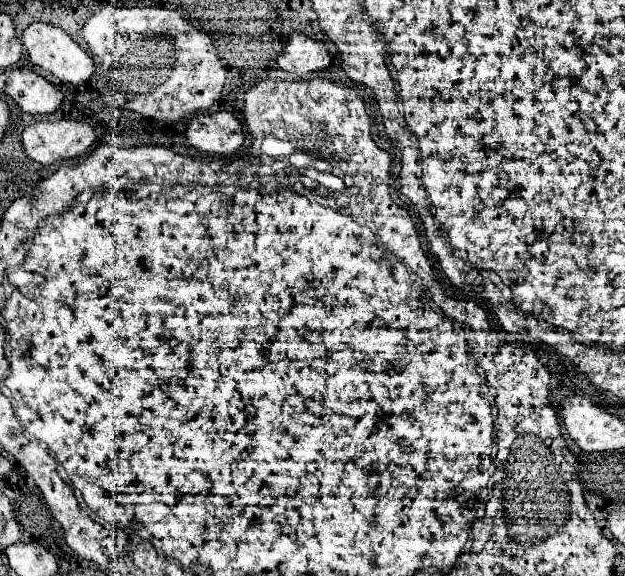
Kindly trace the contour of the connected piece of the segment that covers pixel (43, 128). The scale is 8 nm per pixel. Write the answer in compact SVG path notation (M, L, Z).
M74 119L38 121L24 129L22 143L26 155L34 149L34 161L50 165L62 159L74 159L96 143L96 133L90 125Z

